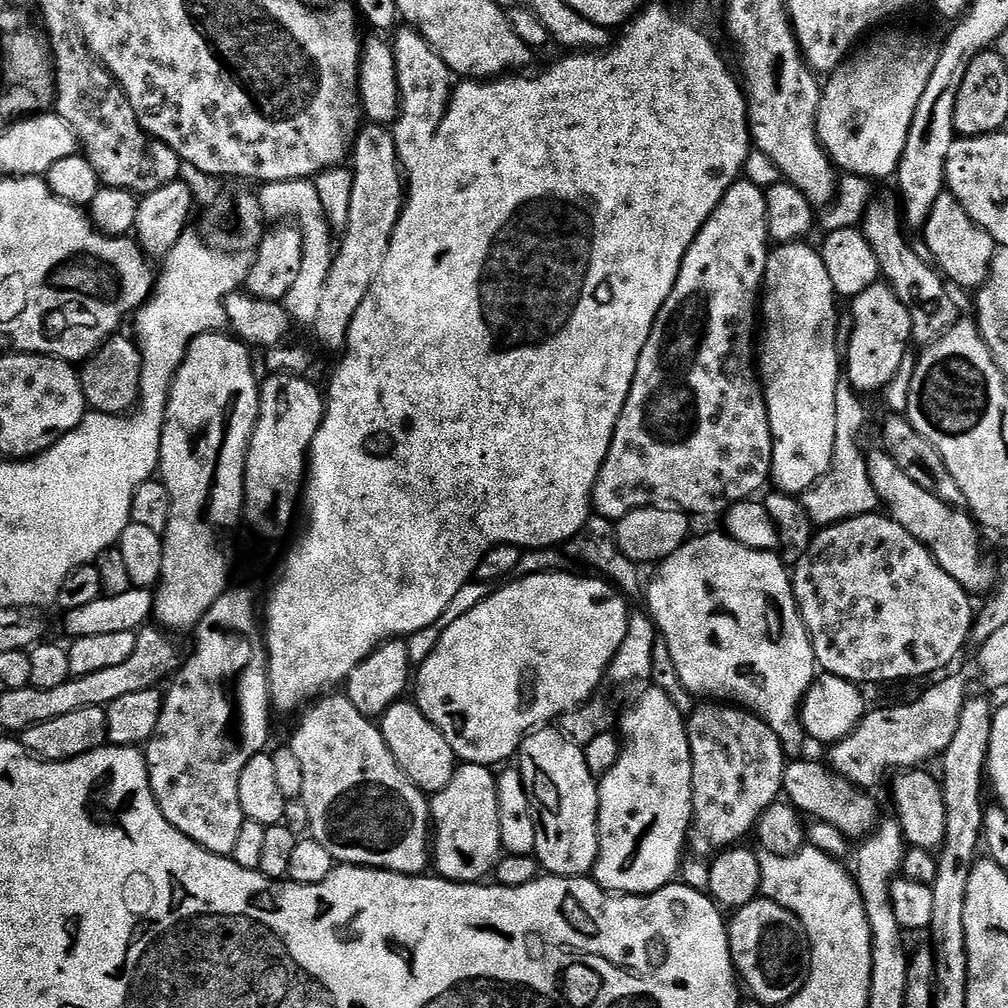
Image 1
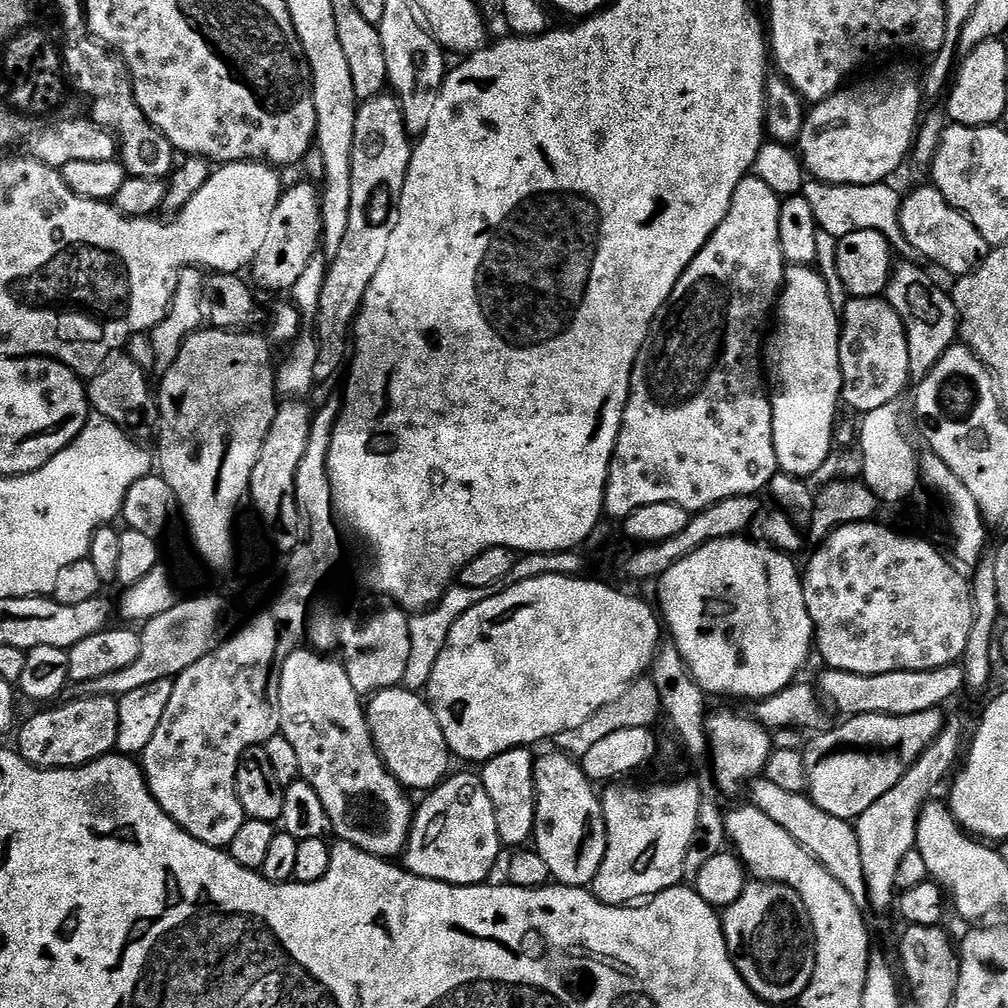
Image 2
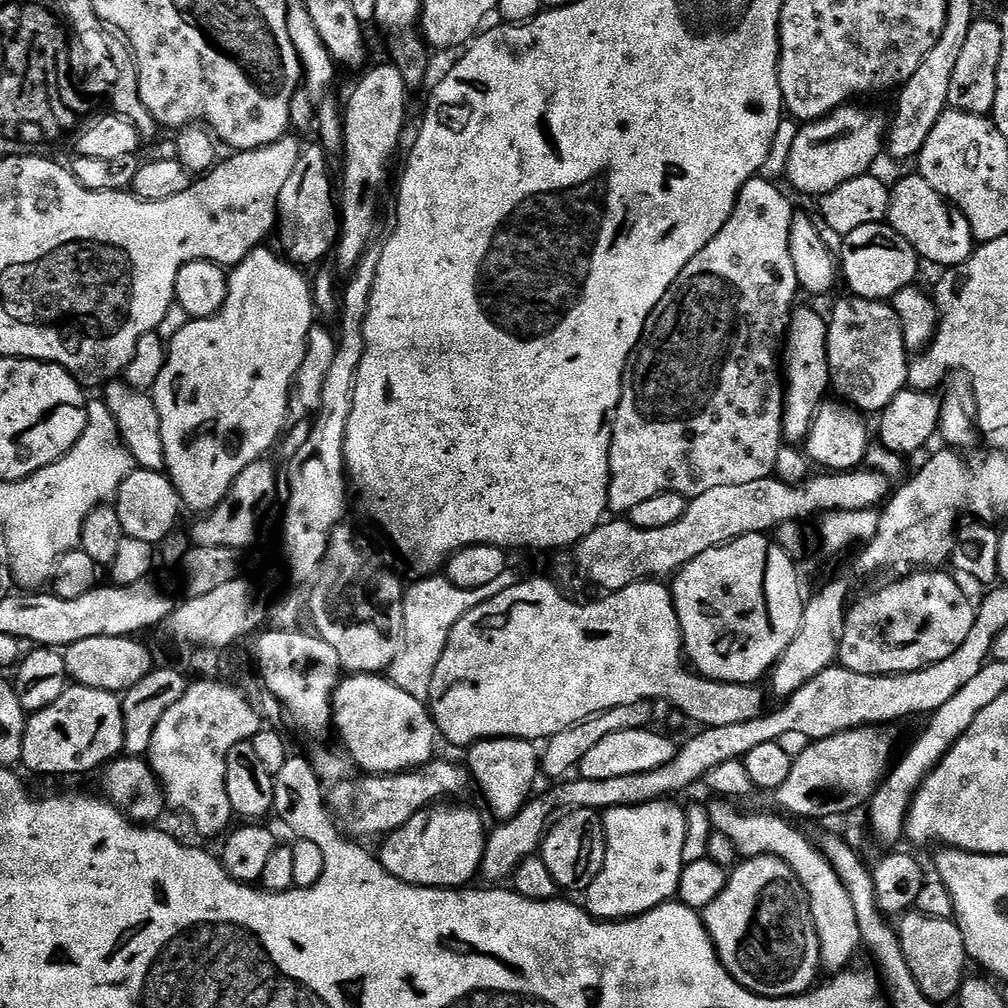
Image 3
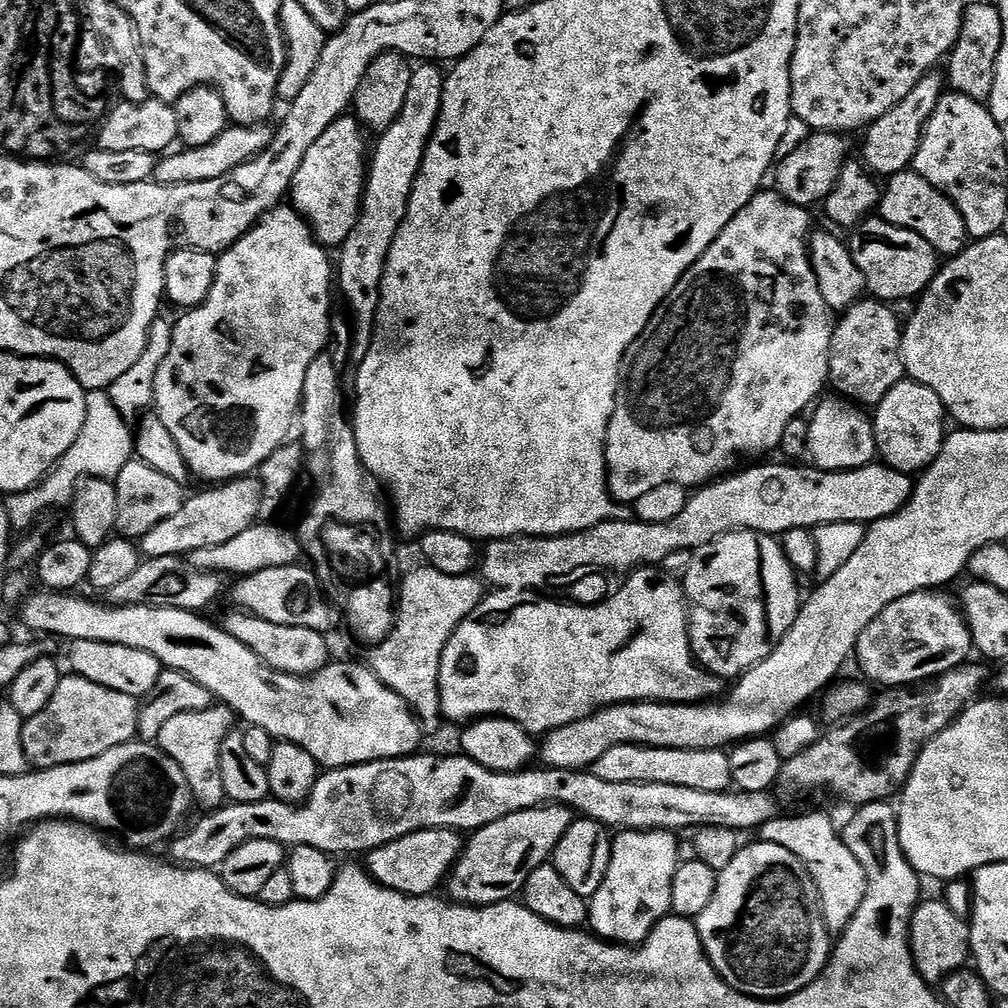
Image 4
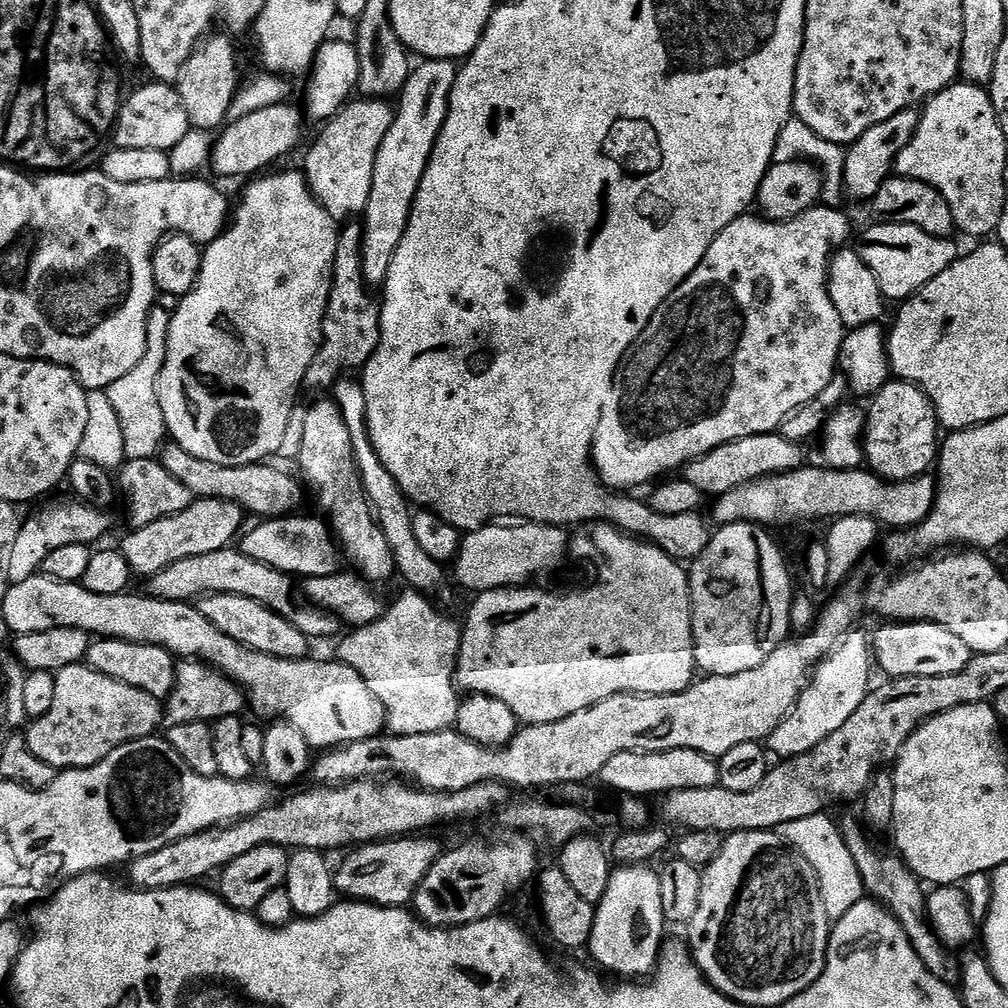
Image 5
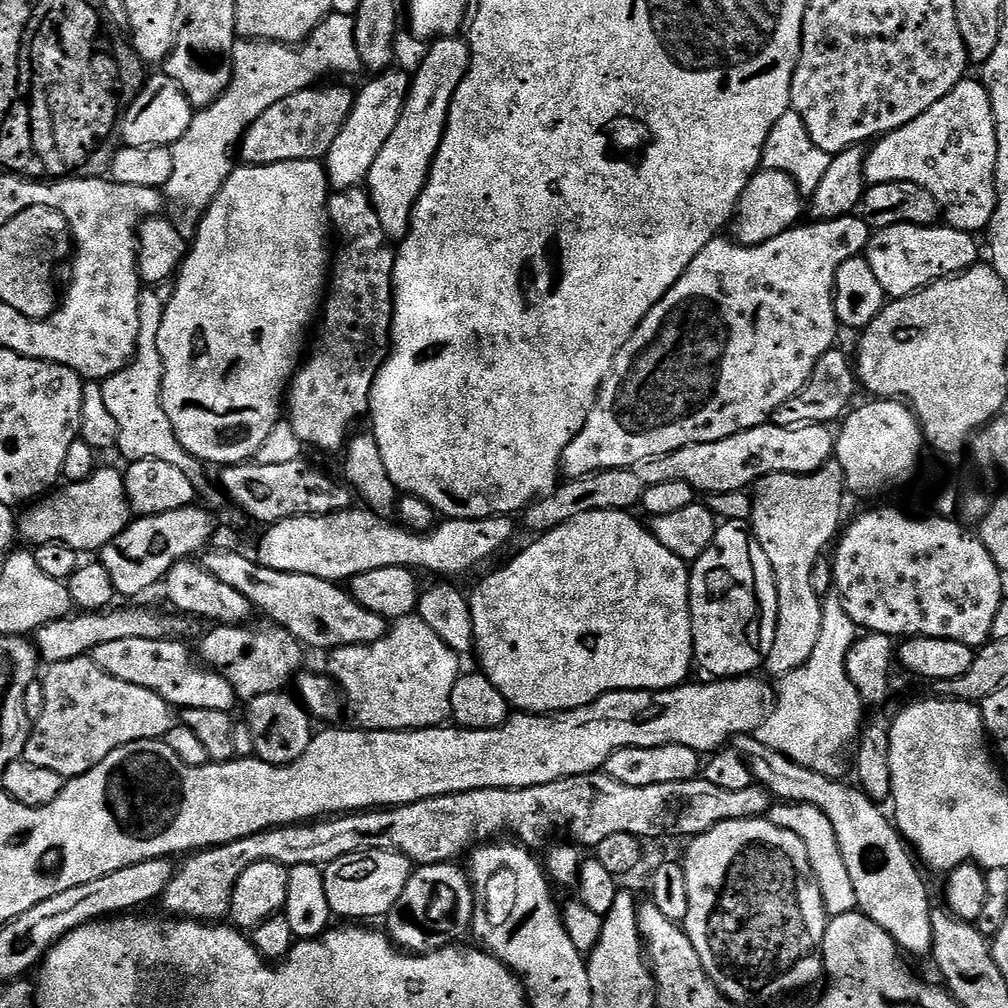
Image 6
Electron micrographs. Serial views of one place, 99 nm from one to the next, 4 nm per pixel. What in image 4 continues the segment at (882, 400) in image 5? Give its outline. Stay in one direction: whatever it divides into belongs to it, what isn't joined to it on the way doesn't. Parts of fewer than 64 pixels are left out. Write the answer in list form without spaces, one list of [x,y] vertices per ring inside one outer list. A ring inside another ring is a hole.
[[[905,378],[891,388],[889,394],[875,407],[872,421],[877,453],[889,468],[918,474],[932,464],[941,452],[946,429],[944,404],[938,394],[911,378]]]

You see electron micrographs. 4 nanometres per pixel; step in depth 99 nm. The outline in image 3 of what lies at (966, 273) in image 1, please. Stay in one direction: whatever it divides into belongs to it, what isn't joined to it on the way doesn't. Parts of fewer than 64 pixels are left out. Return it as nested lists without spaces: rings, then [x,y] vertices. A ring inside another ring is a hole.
[[[919,174],[904,176],[895,185],[891,185],[891,200],[887,223],[910,246],[914,246],[921,261],[941,264],[941,269],[953,268],[956,264],[964,264],[970,259],[974,251],[974,241],[970,222],[948,201],[942,199],[938,193]]]

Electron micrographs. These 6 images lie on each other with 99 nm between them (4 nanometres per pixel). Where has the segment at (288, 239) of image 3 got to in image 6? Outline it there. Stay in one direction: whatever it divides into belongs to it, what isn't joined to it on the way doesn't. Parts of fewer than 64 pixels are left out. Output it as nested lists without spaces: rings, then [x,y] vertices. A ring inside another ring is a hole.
[[[389,70],[372,78],[353,99],[353,107],[342,130],[334,140],[334,145],[325,157],[324,165],[328,173],[329,185],[335,190],[361,187],[374,165],[380,150],[390,138],[403,112],[403,106],[410,90],[411,77],[407,72]]]

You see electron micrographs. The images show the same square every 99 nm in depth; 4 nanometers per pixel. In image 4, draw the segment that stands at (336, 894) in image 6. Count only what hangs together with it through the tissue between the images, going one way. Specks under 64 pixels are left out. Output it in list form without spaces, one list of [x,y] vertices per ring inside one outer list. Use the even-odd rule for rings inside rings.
[[[431,828],[394,842],[378,846],[367,853],[366,871],[373,880],[390,890],[398,890],[407,896],[427,896],[437,891],[436,887],[445,883],[446,877],[455,866],[462,847],[461,833],[450,828]]]

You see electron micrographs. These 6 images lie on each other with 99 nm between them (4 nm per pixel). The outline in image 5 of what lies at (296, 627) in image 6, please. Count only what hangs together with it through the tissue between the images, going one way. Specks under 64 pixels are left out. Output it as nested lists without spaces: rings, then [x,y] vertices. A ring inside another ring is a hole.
[[[229,546],[222,550],[214,550],[210,554],[182,558],[182,562],[166,566],[166,570],[150,577],[146,592],[147,595],[157,596],[159,600],[174,602],[196,602],[214,594],[238,594],[242,598],[254,598],[272,612],[286,617],[294,626],[298,626],[298,630],[302,630],[302,634],[306,634],[313,641],[324,640],[327,636],[339,637],[342,621],[337,616],[330,616],[315,606],[296,608],[296,600],[292,597],[292,580],[293,577],[289,573],[279,572],[277,568],[271,568],[250,558],[239,547]]]

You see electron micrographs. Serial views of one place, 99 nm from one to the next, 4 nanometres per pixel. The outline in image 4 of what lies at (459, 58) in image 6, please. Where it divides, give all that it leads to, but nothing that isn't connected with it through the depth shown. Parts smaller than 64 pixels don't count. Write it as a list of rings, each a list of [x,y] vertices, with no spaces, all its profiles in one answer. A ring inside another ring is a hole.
[[[422,64],[413,71],[402,113],[379,135],[375,150],[373,147],[358,222],[354,230],[350,230],[350,238],[346,238],[344,245],[338,249],[338,292],[339,295],[340,292],[344,295],[344,300],[348,303],[347,315],[350,317],[352,330],[350,360],[356,366],[364,361],[372,345],[390,246],[394,242],[394,234],[398,234],[398,226],[402,226],[406,218],[413,184],[420,173],[421,160],[440,116],[445,75],[437,68],[439,67],[434,64]]]

